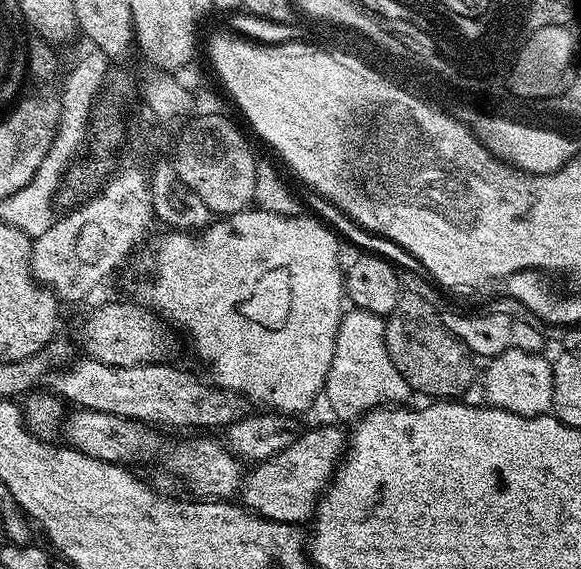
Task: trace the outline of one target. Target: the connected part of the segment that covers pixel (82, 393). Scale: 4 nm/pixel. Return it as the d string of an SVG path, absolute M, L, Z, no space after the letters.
M89 358L81 359L75 359L61 371L51 371L50 376L47 375L44 380L49 391L57 394L63 401L72 400L72 404L80 408L116 414L125 420L136 420L147 426L171 424L174 428L190 428L186 430L221 429L241 420L248 412L247 401L238 393L211 386L205 379L197 380L192 373L177 368L171 362L108 366Z

